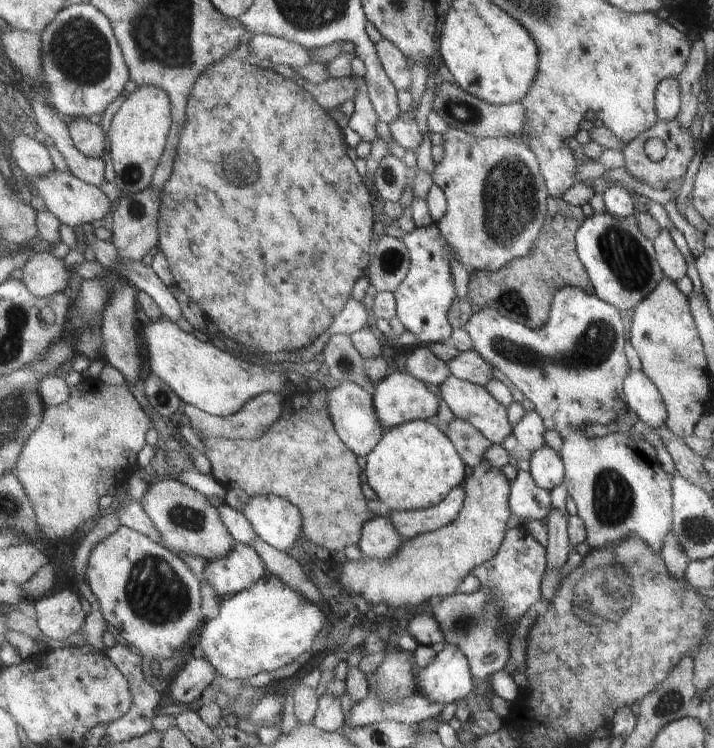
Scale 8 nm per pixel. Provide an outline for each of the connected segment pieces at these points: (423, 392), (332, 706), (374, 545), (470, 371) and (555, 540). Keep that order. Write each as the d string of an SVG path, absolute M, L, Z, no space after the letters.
M394 372L394 374L388 376L378 384L377 394L374 396L376 410L382 418L382 424L390 429L438 416L440 414L440 400L442 398L434 390L430 390L430 386L426 382L406 372Z
M326 692L321 696L320 709L313 725L322 732L340 732L347 724L349 710L346 698L336 698Z
M378 516L366 524L360 548L368 558L390 560L402 550L404 542L390 516Z
M477 351L461 352L448 364L454 376L481 386L487 386L494 379L494 368Z
M554 507L547 526L549 528L549 546L547 548L549 566L561 569L573 550L571 533L569 532L571 520L564 516L564 512L560 508Z

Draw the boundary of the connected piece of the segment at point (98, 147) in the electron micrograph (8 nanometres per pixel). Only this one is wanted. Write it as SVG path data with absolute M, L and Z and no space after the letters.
M81 117L71 122L69 130L75 146L83 154L93 158L104 156L110 139L101 124L94 124L88 117Z

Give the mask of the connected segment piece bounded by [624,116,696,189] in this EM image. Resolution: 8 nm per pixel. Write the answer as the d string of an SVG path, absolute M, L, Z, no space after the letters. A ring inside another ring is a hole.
M677 116L670 121L658 121L653 129L640 134L634 141L631 141L624 150L626 167L630 170L630 175L648 187L654 189L665 189L665 185L673 180L682 180L687 173L692 158L695 156L695 143L691 135L691 126L688 129L681 128L681 123L677 122ZM659 138L666 145L668 153L659 162L652 162L646 155L645 143L652 139Z

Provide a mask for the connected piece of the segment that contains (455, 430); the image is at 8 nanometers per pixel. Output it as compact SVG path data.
M456 418L456 422L452 422L450 430L445 433L456 444L458 452L471 470L476 470L482 464L486 452L495 446L472 422L462 418Z

